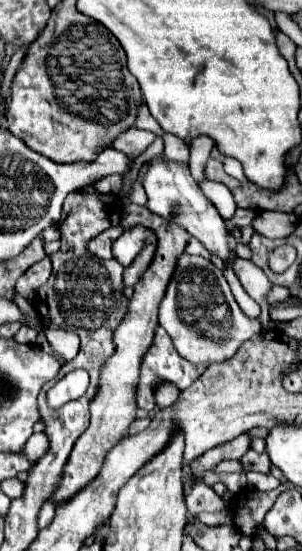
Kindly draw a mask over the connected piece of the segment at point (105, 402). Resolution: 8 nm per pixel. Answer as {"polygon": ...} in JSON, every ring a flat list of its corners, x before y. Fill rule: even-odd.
{"polygon":[[131,203,122,210,120,225,123,230,128,230,137,224,157,232,157,250,147,272,135,284,133,298,129,300,127,318,123,318,123,322,115,330,115,354,103,366,99,394,95,402,91,402,91,424,81,434,79,442,75,442,71,462,67,462,67,474,63,474,63,486,59,486,59,494,51,496,55,504,63,498,71,498,71,494,77,494,83,486,87,486,87,482,91,482,91,478,95,478,95,472,99,472,99,462,103,462,103,454,107,454,107,450,111,450,111,446,127,434,129,424,135,420,135,382,139,382,139,362,147,352,147,346,151,346,153,342,159,304,173,278,175,264,191,238,185,230,179,230,179,226,167,226,163,218,151,213,145,206]]}

